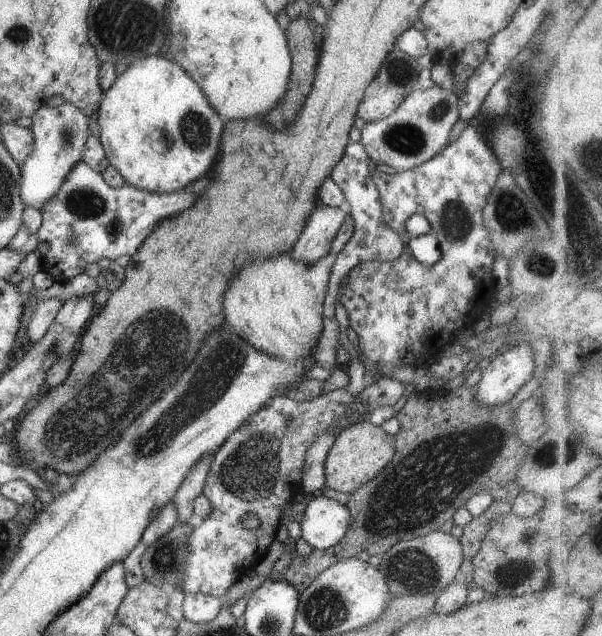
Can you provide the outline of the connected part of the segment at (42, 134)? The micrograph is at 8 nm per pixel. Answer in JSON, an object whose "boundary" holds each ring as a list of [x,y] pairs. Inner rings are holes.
{"boundary":[[[63,102],[56,107],[47,107],[45,104],[32,113],[30,132],[32,132],[32,146],[28,156],[20,168],[20,200],[23,206],[32,206],[38,209],[46,204],[56,192],[61,182],[64,182],[68,170],[81,160],[84,143],[89,137],[87,133],[88,116],[72,106],[70,102]]]}

